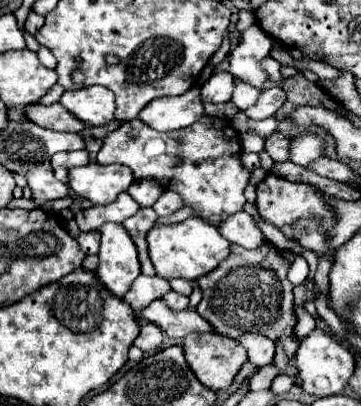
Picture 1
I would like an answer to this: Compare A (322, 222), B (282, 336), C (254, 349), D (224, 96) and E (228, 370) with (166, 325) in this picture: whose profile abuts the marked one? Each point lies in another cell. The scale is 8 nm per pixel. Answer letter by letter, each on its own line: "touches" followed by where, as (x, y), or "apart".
A: apart
B: touches (205, 319)
C: apart
D: apart
E: touches (198, 332)

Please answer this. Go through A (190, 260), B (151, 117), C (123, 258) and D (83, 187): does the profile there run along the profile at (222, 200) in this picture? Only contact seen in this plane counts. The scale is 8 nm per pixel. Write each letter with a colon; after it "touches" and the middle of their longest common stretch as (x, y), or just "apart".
A: touches (205, 220)
B: touches (168, 130)
C: apart
D: touches (121, 164)

